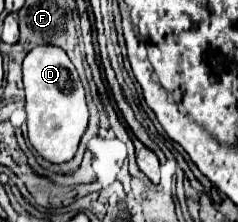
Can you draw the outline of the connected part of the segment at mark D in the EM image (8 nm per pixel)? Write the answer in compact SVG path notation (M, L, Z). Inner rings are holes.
M37 45L23 59L23 83L27 95L27 137L29 143L51 163L69 161L87 127L89 111L85 89L77 69L61 47Z

